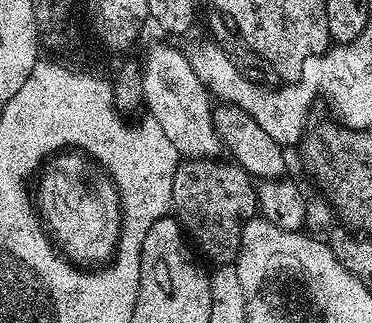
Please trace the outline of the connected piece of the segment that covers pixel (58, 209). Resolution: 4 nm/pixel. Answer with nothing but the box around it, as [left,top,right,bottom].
[44,157,121,267]

